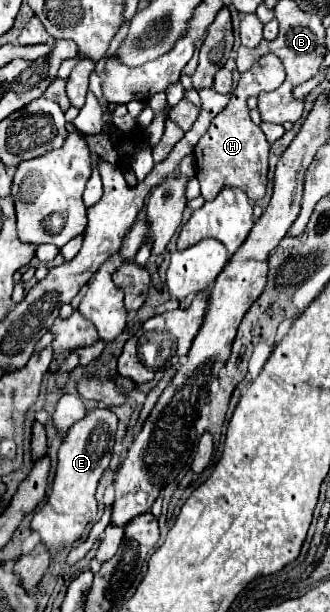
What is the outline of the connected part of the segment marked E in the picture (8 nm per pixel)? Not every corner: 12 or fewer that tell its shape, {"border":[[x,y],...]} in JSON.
{"border":[[91,409],[67,431],[51,495],[31,519],[47,549],[97,515],[95,489],[117,415]]}

